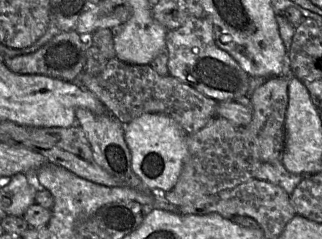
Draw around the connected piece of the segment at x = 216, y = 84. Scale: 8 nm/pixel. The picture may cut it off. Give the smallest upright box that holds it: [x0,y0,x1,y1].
[166,18,250,102]

